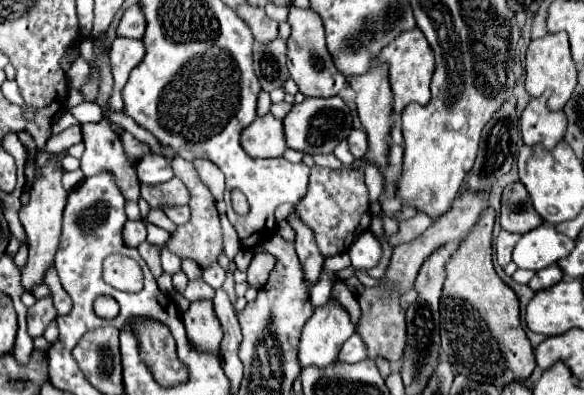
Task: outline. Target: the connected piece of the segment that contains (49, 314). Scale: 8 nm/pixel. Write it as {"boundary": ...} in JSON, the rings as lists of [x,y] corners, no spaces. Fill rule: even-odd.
{"boundary":[[[51,297],[35,301],[35,305],[29,307],[29,311],[27,311],[27,333],[29,333],[33,339],[35,339],[35,337],[41,337],[43,331],[47,329],[47,325],[49,325],[55,317],[57,317],[57,313],[55,313],[55,307],[53,307]]]}

